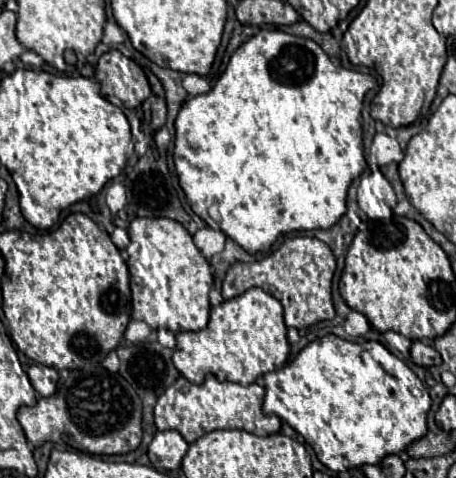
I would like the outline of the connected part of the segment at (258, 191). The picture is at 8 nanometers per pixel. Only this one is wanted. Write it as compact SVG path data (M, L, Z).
M259 30L255 36L251 36L247 42L243 42L233 54L231 60L207 94L199 94L193 98L187 98L177 114L175 120L175 150L173 150L173 162L175 170L179 176L179 184L191 204L191 210L199 218L209 218L207 216L209 206L217 202L219 206L219 230L235 240L245 252L257 254L257 252L267 252L273 242L289 230L319 230L319 228L331 228L343 214L345 214L345 198L347 198L347 188L365 170L365 158L363 158L363 138L361 138L361 104L363 96L367 90L371 90L377 84L377 80L371 74L347 70L343 66L335 66L329 56L309 38L299 38L291 36L281 30Z

